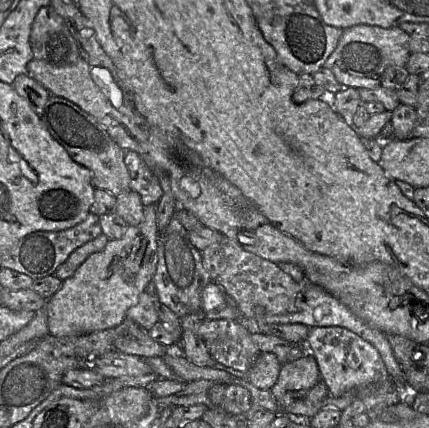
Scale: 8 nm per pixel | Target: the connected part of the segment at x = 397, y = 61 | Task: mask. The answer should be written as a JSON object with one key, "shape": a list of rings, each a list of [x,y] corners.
{"shape":[[[353,26],[343,30],[335,50],[323,68],[330,70],[343,88],[373,89],[381,86],[383,73],[388,67],[406,67],[411,55],[409,43],[409,35],[399,27]]]}

